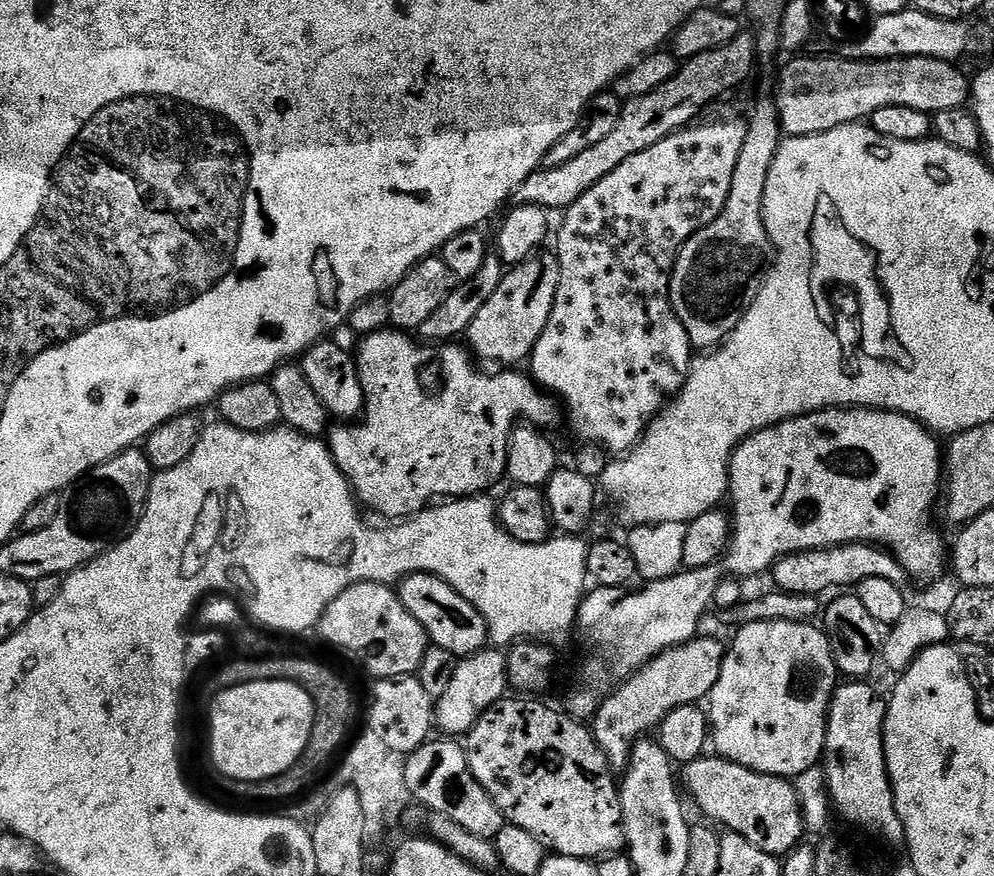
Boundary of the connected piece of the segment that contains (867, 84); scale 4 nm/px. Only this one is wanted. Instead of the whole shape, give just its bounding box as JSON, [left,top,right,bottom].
[774,56,970,137]

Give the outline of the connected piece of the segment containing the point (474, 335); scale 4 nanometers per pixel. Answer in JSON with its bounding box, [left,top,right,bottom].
[466,254,560,366]

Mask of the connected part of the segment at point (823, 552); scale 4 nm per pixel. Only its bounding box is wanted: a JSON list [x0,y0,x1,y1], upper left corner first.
[771,542,910,597]

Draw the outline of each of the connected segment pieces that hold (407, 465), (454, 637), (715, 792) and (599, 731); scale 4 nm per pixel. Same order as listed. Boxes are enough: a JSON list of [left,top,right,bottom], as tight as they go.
[[326,330,562,518],[398,572,489,657],[682,754,806,857],[590,636,726,773]]

